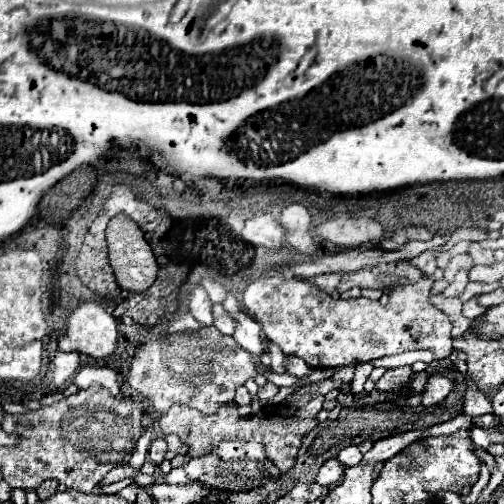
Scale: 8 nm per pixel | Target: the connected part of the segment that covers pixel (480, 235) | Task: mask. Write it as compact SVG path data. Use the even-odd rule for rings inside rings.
M457 229L451 237L449 237L449 241L443 245L443 247L439 247L439 249L451 249L455 243L459 243L461 239L467 239L467 241L483 241L483 239L487 239L487 231L485 229Z

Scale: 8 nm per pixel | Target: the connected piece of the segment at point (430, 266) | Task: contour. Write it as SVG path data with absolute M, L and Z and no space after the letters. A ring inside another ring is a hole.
M439 249L425 251L425 253L417 255L415 259L411 259L409 263L411 263L411 265L415 265L415 267L419 267L425 275L433 275L433 273L437 271L437 265L435 265L435 253L437 253L437 251L439 251Z

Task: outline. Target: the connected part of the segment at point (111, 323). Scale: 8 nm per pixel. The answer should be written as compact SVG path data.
M81 303L59 335L59 349L105 359L117 349L117 321L99 303Z

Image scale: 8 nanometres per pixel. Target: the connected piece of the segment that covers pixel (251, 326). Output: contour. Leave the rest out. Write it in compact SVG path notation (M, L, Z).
M237 313L233 315L237 317L237 329L233 333L233 337L237 339L237 343L249 351L251 355L255 355L255 359L259 359L265 353L265 341L261 335L261 327L259 323L255 323L249 315L245 313Z

